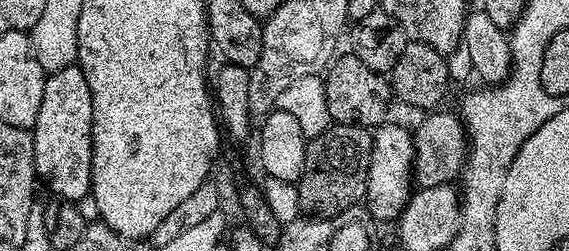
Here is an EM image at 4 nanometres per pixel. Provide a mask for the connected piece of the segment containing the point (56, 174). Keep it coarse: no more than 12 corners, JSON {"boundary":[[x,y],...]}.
{"boundary":[[52,70],[33,127],[35,173],[56,199],[91,192],[93,96]]}

